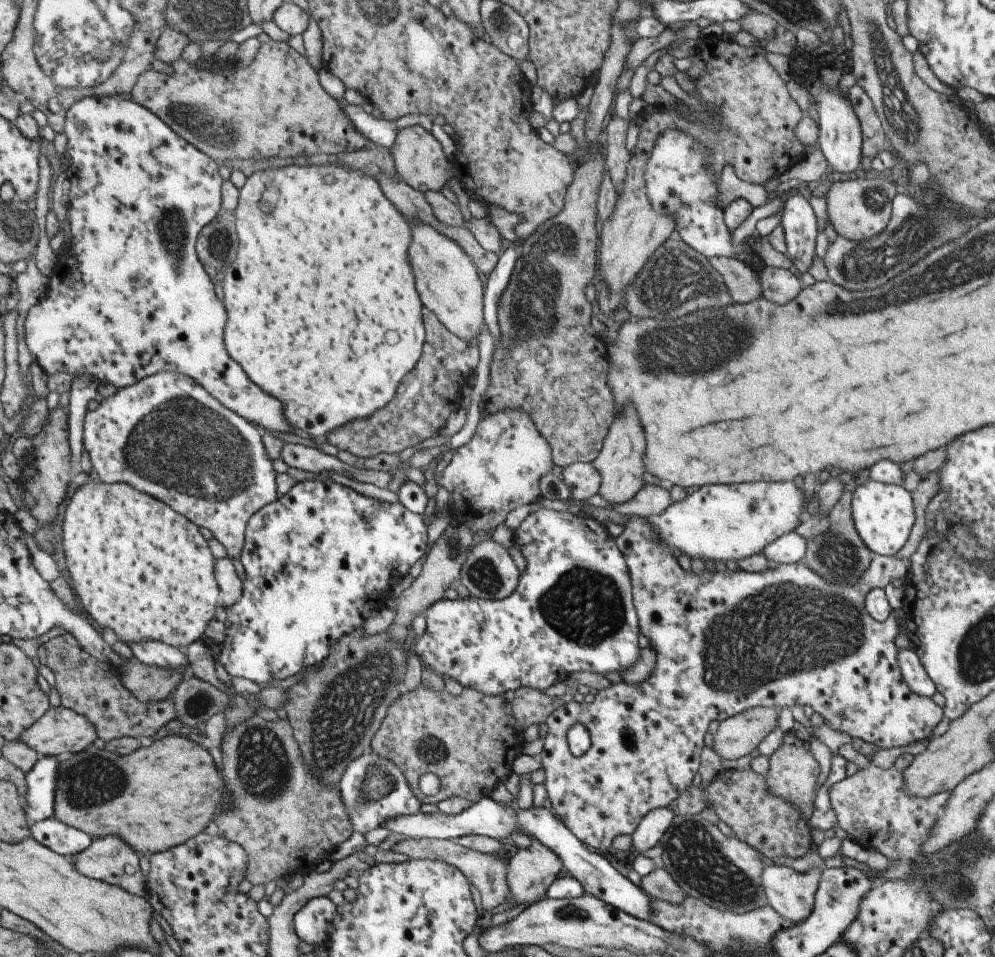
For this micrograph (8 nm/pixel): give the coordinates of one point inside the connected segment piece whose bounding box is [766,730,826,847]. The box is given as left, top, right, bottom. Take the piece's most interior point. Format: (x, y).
(793, 771)

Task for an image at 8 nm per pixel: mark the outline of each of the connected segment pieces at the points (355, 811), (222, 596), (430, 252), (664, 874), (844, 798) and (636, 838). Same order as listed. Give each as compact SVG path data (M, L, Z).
M372 750L348 764L338 783L338 792L351 818L353 829L362 834L381 827L384 821L392 821L394 817L418 813L422 805L398 767Z
M226 557L214 562L214 577L219 587L219 601L222 606L234 606L242 598L243 581L240 580L234 564Z
M410 222L412 242L408 249L410 266L416 278L416 290L423 306L431 310L446 328L462 340L478 340L484 328L484 290L482 279L468 253L453 240L426 226Z
M657 867L650 874L645 875L642 882L642 889L653 898L679 904L686 894L680 889L678 884L673 882L672 876L662 867Z
M873 763L869 768L861 769L853 776L835 783L828 795L838 819L836 826L847 832L849 839L859 843L864 849L879 851L886 861L913 861L920 856L921 847L933 827L937 825L937 818L941 815L946 802L949 801L951 792L938 792L929 798L914 797L905 790L902 771L895 767L884 770Z
M667 807L652 810L632 834L633 850L638 854L658 845L676 815Z

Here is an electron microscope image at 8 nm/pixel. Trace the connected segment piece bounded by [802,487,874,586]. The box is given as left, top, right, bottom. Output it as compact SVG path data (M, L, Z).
M848 487L828 515L829 526L819 536L806 539L806 553L802 562L823 580L839 586L853 586L870 567L872 553L858 535L851 516L852 487Z

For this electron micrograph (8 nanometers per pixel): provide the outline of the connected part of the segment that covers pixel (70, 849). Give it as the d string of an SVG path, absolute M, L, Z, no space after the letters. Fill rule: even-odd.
M53 817L32 824L29 830L37 842L67 858L83 852L92 844L90 835L66 826Z

